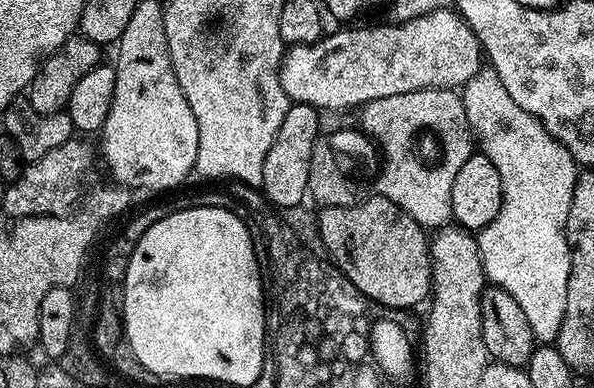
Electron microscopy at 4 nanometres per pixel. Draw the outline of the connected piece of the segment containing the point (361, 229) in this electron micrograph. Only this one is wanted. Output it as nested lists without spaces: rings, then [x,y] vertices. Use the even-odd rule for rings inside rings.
[[[379,196],[371,197],[344,210],[337,206],[323,207],[317,220],[319,241],[336,261],[335,269],[352,281],[372,304],[386,306],[389,311],[411,311],[419,302],[427,303],[432,293],[429,235],[398,204]]]

